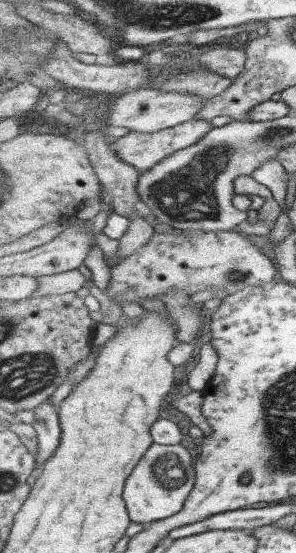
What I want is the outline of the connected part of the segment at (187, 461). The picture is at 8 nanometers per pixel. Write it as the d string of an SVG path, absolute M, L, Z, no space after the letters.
M155 442L127 483L125 499L131 511L131 518L147 526L184 511L198 482L196 462L196 455L192 455L192 451L188 451L188 447L182 444Z

